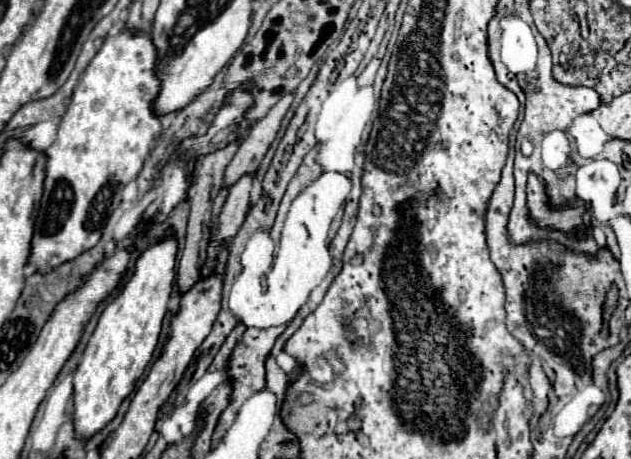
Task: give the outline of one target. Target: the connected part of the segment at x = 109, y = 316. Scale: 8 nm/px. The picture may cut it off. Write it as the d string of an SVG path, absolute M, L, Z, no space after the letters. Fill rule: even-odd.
M166 232L164 240L160 244L154 244L140 254L140 258L136 260L136 266L134 266L134 274L124 284L120 294L104 308L104 312L96 324L96 330L82 354L82 362L78 364L78 370L74 374L74 418L72 420L74 420L76 438L88 440L96 432L100 432L116 416L122 400L136 388L136 382L144 374L144 370L154 354L154 348L158 344L162 320L168 310L168 300L172 294L174 276L176 276L174 262L176 262L176 238L172 236L172 232Z

